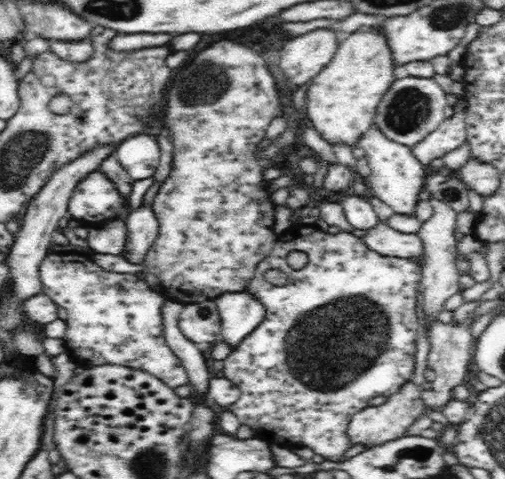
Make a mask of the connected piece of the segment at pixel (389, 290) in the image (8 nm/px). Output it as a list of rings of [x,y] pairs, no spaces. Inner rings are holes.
[[[310,227],[306,231],[302,232],[292,232],[290,230],[287,230],[283,234],[277,237],[275,244],[272,245],[271,252],[268,253],[268,255],[257,265],[257,268],[255,269],[253,278],[250,280],[250,283],[248,284],[248,290],[252,292],[259,300],[262,301],[262,303],[265,305],[266,308],[266,315],[263,318],[263,322],[253,330],[253,332],[250,332],[243,338],[243,340],[239,341],[239,344],[236,344],[236,346],[232,349],[232,351],[229,353],[229,355],[223,360],[224,367],[222,371],[224,372],[224,377],[228,378],[229,380],[232,380],[241,391],[241,394],[239,395],[238,401],[233,404],[227,404],[227,406],[219,407],[220,411],[231,412],[235,418],[241,423],[241,425],[249,426],[251,430],[255,431],[255,437],[257,439],[261,439],[263,441],[266,441],[267,443],[270,443],[271,445],[279,445],[280,447],[302,447],[305,446],[311,450],[314,450],[317,454],[322,455],[327,460],[335,461],[333,458],[341,458],[344,456],[344,453],[348,450],[348,439],[346,436],[346,428],[348,423],[351,420],[351,416],[355,414],[357,411],[365,410],[366,408],[369,408],[371,404],[371,400],[373,398],[377,398],[377,396],[388,396],[390,397],[392,394],[395,394],[403,385],[406,385],[407,383],[411,382],[411,378],[413,378],[413,372],[415,372],[415,352],[417,352],[417,317],[414,314],[414,303],[416,302],[416,291],[418,288],[418,284],[421,280],[421,270],[422,265],[419,263],[411,262],[407,259],[396,259],[393,257],[386,257],[383,255],[378,255],[376,252],[371,252],[370,248],[367,248],[359,238],[355,238],[355,236],[351,234],[347,234],[345,232],[340,232],[337,234],[331,234],[327,231],[323,231],[321,229],[318,229],[316,227]],[[293,250],[298,250],[299,252],[305,252],[305,254],[308,254],[308,263],[299,270],[294,270],[289,267],[287,264],[287,261],[285,260],[287,258],[287,255],[289,252]],[[275,268],[275,270],[281,270],[285,276],[287,276],[287,283],[283,286],[277,286],[269,283],[263,275],[265,274],[266,270],[271,270]]]

